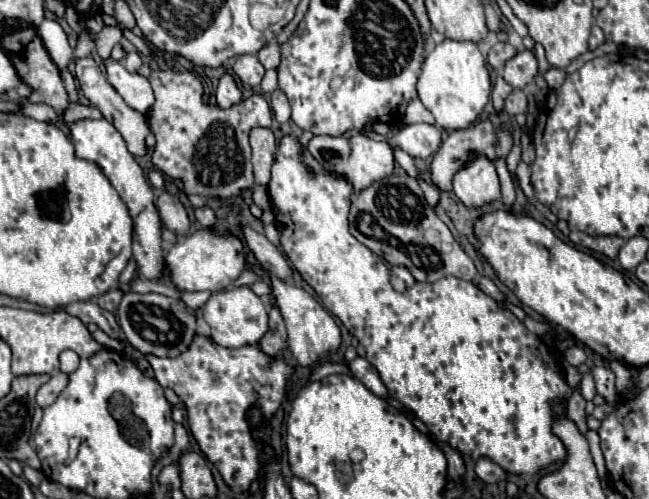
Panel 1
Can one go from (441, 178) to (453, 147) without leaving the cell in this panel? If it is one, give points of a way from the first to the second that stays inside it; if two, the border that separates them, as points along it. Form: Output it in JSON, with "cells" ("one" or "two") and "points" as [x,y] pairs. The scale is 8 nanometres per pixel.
{"cells":"one","points":[[445,162]]}

